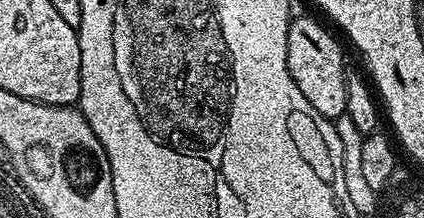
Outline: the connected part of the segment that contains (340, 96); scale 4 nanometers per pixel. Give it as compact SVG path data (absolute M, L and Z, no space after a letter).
M294 16L290 20L287 31L287 71L291 71L295 87L303 91L303 99L307 99L307 103L311 103L319 115L334 119L347 113L351 102L341 45L315 18Z

